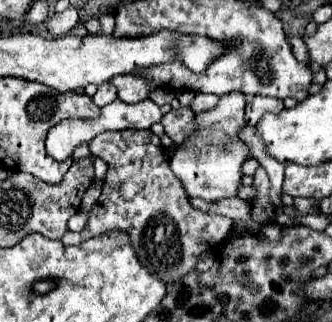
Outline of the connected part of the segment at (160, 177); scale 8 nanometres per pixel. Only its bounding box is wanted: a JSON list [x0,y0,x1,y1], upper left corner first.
[62,130,250,284]

